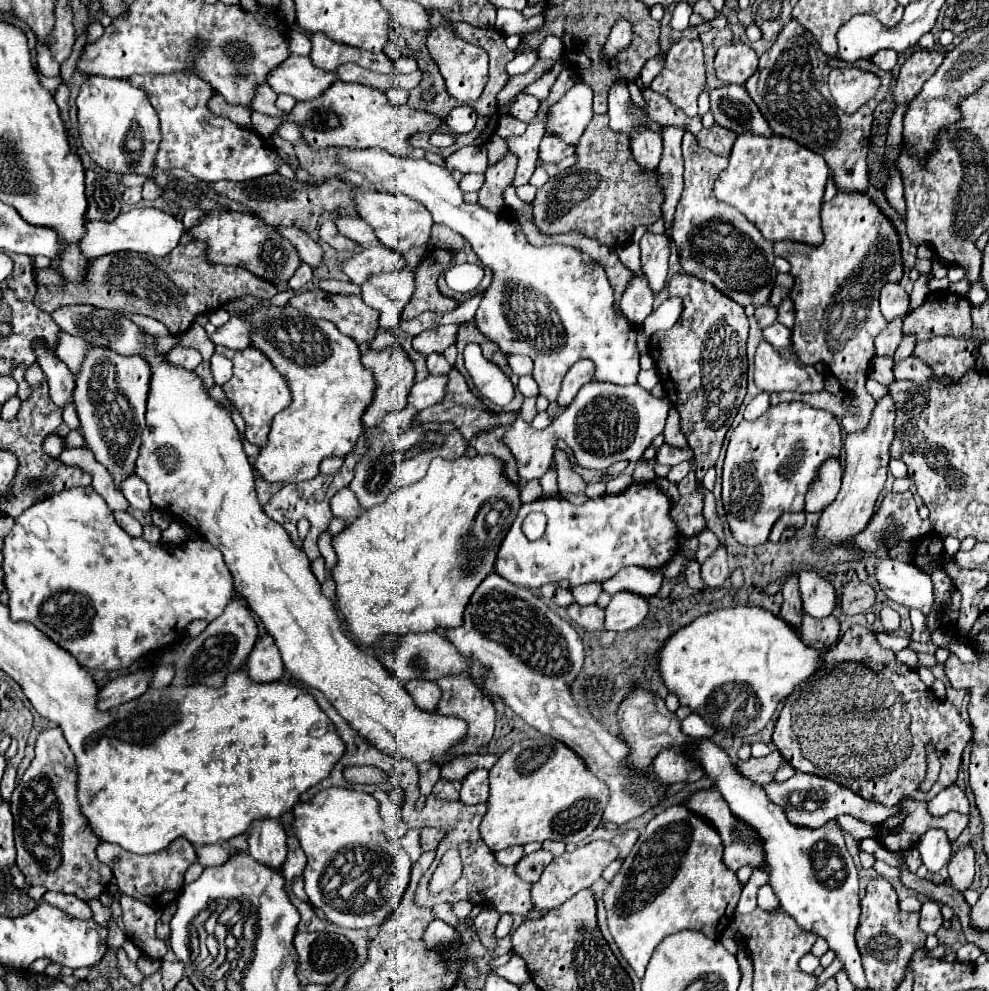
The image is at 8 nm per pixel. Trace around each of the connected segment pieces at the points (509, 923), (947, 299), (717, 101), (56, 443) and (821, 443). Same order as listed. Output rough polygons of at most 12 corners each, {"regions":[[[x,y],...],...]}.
{"regions":[[[503,914],[497,926],[497,938],[509,936],[513,918]],[[949,290],[929,294],[903,320],[917,340],[971,332],[971,304]],[[743,86],[711,92],[715,122],[735,134],[773,136]],[[47,436],[43,450],[49,456],[63,452],[63,438]],[[781,402],[731,432],[723,506],[743,546],[767,542],[827,458],[835,416]]]}

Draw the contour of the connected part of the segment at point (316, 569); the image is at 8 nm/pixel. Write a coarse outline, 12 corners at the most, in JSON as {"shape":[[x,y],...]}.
{"shape":[[322,557],[311,561],[311,569],[322,584],[330,573]]}

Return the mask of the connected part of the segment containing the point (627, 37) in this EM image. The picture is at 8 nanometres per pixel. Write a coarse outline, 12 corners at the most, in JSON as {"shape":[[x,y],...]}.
{"shape":[[631,24],[613,26],[605,52],[615,58],[631,42]]}

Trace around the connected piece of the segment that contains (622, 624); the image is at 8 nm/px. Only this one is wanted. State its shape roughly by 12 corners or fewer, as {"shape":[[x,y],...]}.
{"shape":[[615,594],[605,630],[631,630],[645,620],[647,600]]}

